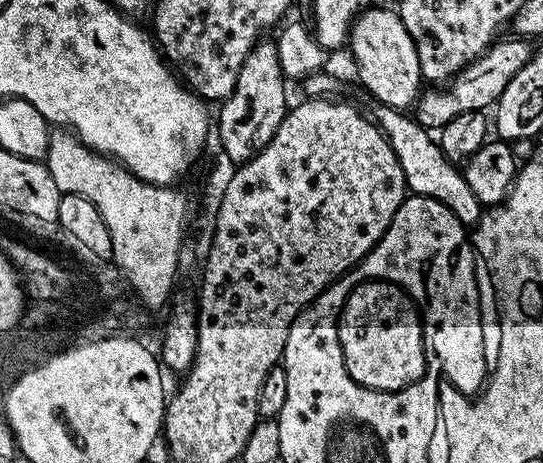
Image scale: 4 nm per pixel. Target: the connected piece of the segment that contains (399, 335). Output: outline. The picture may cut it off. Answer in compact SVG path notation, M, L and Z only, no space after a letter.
M387 280L355 283L338 315L338 341L348 374L360 386L377 392L398 392L419 383L428 357L422 330L419 307L399 284Z

